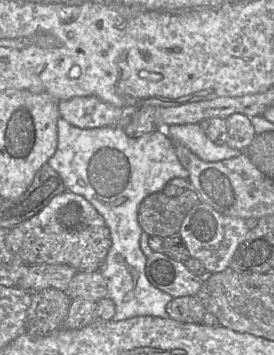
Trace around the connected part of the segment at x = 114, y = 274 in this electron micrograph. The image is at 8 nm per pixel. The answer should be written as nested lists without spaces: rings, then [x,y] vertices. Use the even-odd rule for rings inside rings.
[[[60,117],[57,122],[57,136],[57,150],[48,160],[49,166],[61,177],[67,191],[83,196],[94,206],[110,230],[112,244],[100,271],[107,281],[107,297],[116,306],[112,320],[121,321],[137,316],[168,318],[166,306],[173,297],[153,286],[145,274],[147,257],[140,248],[140,237],[143,230],[138,222],[139,205],[148,195],[163,191],[171,179],[176,177],[189,178],[189,171],[181,164],[176,155],[173,140],[182,143],[205,162],[237,157],[246,154],[246,150],[231,148],[227,144],[217,145],[207,137],[200,123],[170,125],[164,129],[158,129],[134,138],[128,136],[122,127],[81,129]]]

